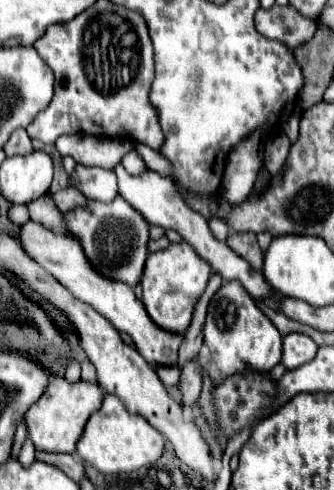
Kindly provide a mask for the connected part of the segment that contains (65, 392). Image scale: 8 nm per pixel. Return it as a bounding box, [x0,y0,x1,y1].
[26,377,104,453]

